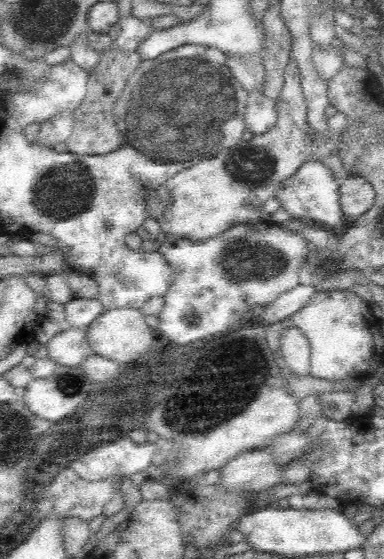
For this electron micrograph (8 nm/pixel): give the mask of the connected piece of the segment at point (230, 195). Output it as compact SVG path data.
M293 55L284 71L284 85L276 99L276 110L276 125L268 133L245 141L245 147L241 143L223 149L213 159L203 159L199 165L175 173L167 183L147 192L145 211L148 217L157 219L163 233L198 242L222 234L236 223L253 225L261 221L259 215L263 205L274 197L279 184L293 175L302 163L314 159L314 139L307 124L307 102Z

